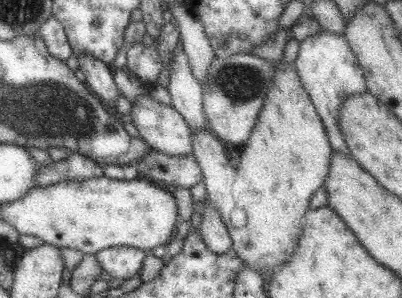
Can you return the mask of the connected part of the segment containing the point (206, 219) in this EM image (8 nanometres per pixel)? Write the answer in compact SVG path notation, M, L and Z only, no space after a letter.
M211 202L204 209L200 219L198 231L206 248L216 254L224 254L228 251L231 248L231 238L220 215L218 215L218 211L212 207Z

